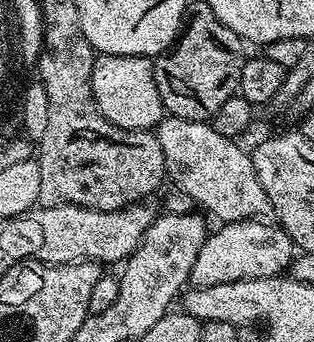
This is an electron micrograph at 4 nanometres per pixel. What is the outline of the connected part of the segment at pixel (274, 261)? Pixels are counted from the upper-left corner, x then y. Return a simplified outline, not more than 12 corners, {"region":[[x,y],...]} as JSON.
{"region":[[278,224],[208,232],[190,284],[278,277],[297,250]]}

